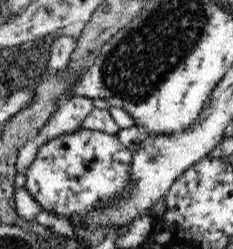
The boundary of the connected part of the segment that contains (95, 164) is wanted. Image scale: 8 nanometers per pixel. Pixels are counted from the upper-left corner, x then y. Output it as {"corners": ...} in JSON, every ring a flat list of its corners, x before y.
{"corners":[[80,127,73,133,57,135,47,143,37,147,35,159,24,173,25,188,39,203,43,210,63,215,73,223,82,223,91,210,101,210,108,206,109,200,116,200,123,196,128,198,128,191,132,190,132,155,133,152,125,147,116,134,109,135,101,131,93,131]]}

